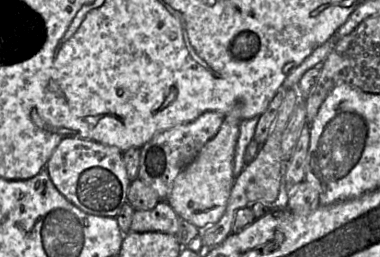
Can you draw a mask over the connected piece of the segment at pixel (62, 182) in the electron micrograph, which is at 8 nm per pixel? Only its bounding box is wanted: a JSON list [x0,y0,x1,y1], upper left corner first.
[44,137,129,217]

